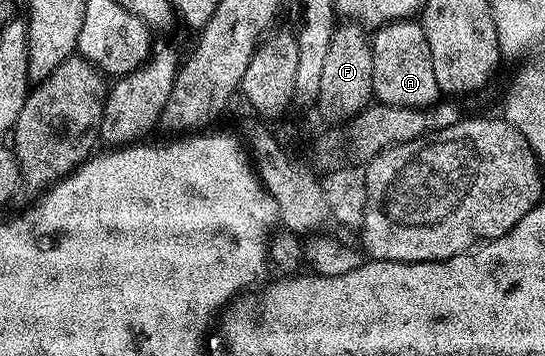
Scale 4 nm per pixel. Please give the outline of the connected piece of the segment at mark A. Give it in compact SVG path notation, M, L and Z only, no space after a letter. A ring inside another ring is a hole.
M416 19L392 20L389 24L380 25L372 33L371 43L373 96L380 103L426 108L438 102L442 90L435 82L435 62L431 62L431 46L427 46L427 34Z

